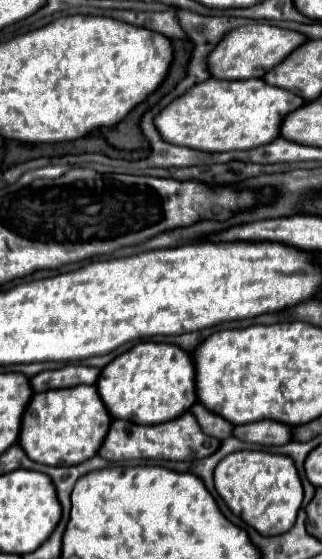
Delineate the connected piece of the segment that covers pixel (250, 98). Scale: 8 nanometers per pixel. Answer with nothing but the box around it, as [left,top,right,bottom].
[153,77,305,153]

